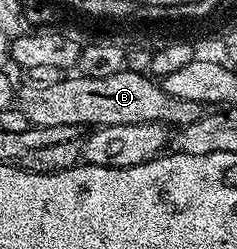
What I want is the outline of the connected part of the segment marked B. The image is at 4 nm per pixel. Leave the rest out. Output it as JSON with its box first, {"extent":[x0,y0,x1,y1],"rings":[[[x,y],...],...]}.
{"extent":[18,70,210,129],"rings":[[[123,70],[110,77],[86,77],[77,74],[76,79],[60,77],[57,83],[45,87],[23,87],[18,91],[18,106],[33,125],[70,125],[77,129],[95,129],[110,125],[138,125],[139,123],[162,123],[179,129],[206,117],[210,113],[207,103],[182,101],[182,97],[170,97],[155,78],[147,74]]]}

